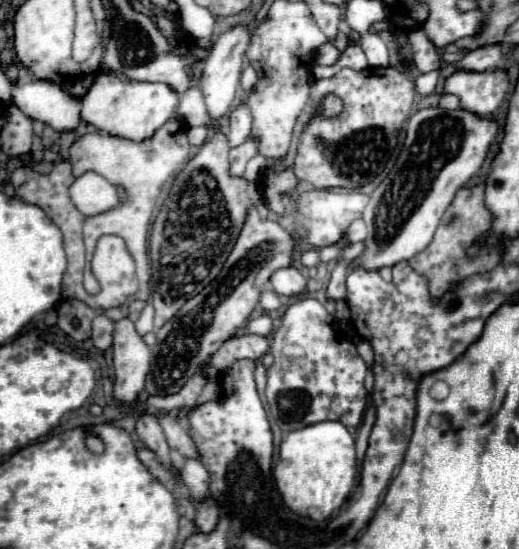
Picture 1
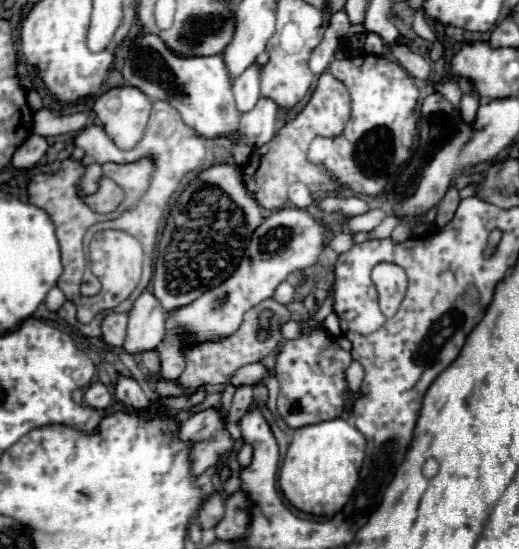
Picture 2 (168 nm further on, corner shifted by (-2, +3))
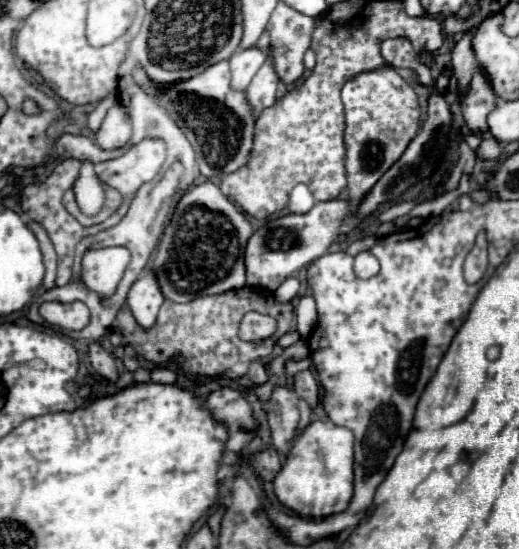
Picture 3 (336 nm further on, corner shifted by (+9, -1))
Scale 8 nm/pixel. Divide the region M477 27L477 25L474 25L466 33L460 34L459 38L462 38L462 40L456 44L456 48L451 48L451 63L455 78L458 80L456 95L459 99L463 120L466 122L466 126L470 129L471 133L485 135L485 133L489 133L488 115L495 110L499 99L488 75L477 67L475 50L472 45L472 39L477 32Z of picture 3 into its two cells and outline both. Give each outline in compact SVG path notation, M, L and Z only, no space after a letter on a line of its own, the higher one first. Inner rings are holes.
M474 25L466 33L460 34L459 38L462 38L462 40L456 44L456 48L451 48L453 73L456 80L458 80L458 87L456 88L458 99L463 98L474 72L478 69L475 50L472 45L472 39L477 32L477 27L477 25Z
M478 68L468 84L468 90L463 94L463 98L459 99L463 120L471 133L489 133L487 118L497 107L498 101L498 95L488 75Z

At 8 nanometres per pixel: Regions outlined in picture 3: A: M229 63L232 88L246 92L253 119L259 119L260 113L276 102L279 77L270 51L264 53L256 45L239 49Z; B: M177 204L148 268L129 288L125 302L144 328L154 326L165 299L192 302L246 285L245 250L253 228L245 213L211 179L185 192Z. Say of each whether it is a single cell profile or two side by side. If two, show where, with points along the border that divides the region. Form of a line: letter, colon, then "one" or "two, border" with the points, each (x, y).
A: two, border (267, 53), (264, 61), (251, 78), (245, 90)
B: two, border (148, 268), (155, 276), (160, 291), (165, 298)

